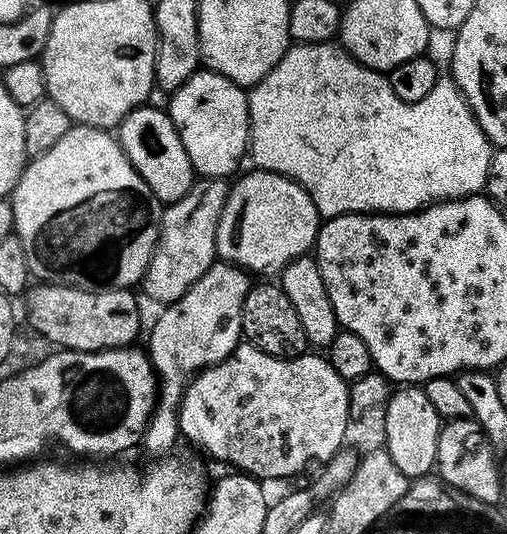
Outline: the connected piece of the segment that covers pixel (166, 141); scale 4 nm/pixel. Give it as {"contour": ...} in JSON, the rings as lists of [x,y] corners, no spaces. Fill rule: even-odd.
{"contour":[[[163,107],[135,108],[120,123],[118,139],[126,158],[134,166],[134,170],[150,186],[150,190],[160,199],[161,205],[167,206],[178,202],[190,190],[194,182],[194,173],[190,154],[186,154],[186,146],[182,146],[182,138]]]}

